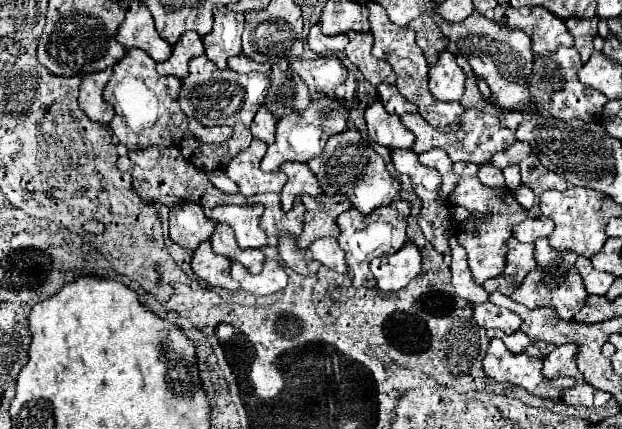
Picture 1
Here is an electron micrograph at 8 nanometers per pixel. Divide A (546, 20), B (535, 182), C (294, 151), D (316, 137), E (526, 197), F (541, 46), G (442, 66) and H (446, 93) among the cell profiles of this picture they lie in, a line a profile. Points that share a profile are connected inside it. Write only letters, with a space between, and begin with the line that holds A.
A F
B
C D
E
G H

